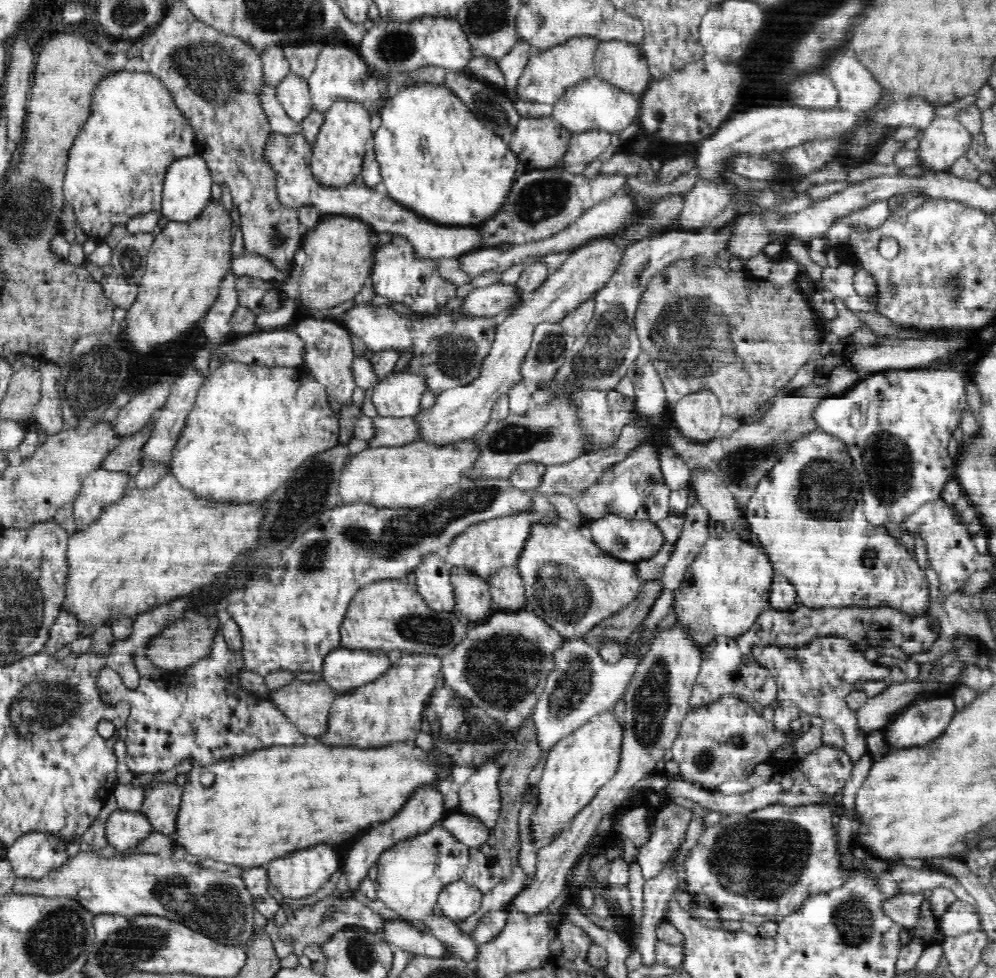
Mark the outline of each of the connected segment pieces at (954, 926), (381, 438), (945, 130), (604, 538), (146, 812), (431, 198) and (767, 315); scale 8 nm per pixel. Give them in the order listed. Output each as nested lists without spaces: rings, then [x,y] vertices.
[[[959,899],[948,904],[946,912],[938,918],[938,922],[945,936],[956,936],[960,932],[980,928],[979,918],[974,915],[972,906],[964,904]]]
[[[370,396],[361,406],[364,414],[373,418],[376,436],[368,442],[371,447],[405,446],[417,441],[423,436],[421,424],[417,419],[419,414],[410,416],[382,416]]]
[[[955,118],[934,119],[921,130],[918,152],[921,164],[929,171],[949,171],[972,146],[973,135]]]
[[[608,514],[588,521],[583,530],[587,534],[587,539],[600,548],[604,554],[611,556],[613,559],[629,563],[639,563],[652,558],[665,541],[655,523],[630,519],[617,514]]]
[[[175,779],[154,784],[143,790],[138,813],[148,819],[152,830],[175,840],[179,838],[179,816],[185,792],[186,786],[180,786]]]
[[[416,82],[412,86],[397,87],[393,89],[387,101],[384,102],[384,105],[377,112],[381,115],[382,121],[381,126],[373,134],[371,142],[381,173],[380,189],[387,195],[390,194],[390,199],[398,203],[400,207],[404,206],[409,211],[414,211],[418,216],[437,226],[470,228],[480,226],[488,219],[491,219],[502,208],[502,204],[506,202],[506,196],[508,196],[514,182],[517,180],[518,157],[511,151],[509,144],[506,144],[505,140],[494,134],[485,123],[474,116],[472,111],[466,106],[466,103],[458,98],[447,86],[436,85],[430,82]]]
[[[690,259],[668,265],[650,281],[632,322],[642,352],[652,361],[665,386],[668,408],[673,408],[681,396],[705,386],[719,395],[723,414],[739,420],[751,416],[771,396],[781,394],[822,339],[796,282],[776,289],[750,272],[726,273],[720,267],[714,267],[705,277],[696,277],[690,271]]]

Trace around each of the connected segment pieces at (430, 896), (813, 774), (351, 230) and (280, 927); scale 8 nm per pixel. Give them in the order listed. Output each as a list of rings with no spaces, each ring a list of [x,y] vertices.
[[[441,820],[428,832],[399,842],[383,852],[377,862],[377,896],[405,919],[420,919],[433,911],[442,887],[462,878],[470,859],[471,847],[460,841]]]
[[[823,744],[820,748],[816,748],[814,752],[808,754],[808,756],[800,758],[800,761],[794,766],[794,773],[801,773],[805,777],[806,784],[809,784],[810,788],[817,790],[816,800],[809,801],[808,804],[796,805],[794,807],[788,805],[770,805],[768,807],[753,810],[749,813],[731,813],[726,818],[721,819],[719,823],[706,827],[696,846],[694,846],[688,855],[686,890],[691,892],[693,902],[698,904],[700,908],[716,908],[718,911],[720,908],[731,906],[736,912],[740,912],[742,915],[758,914],[758,916],[770,916],[772,918],[778,916],[781,918],[796,912],[797,908],[802,906],[804,900],[806,900],[808,896],[812,896],[812,893],[824,892],[825,889],[834,888],[834,886],[840,884],[847,871],[839,870],[840,857],[835,852],[836,830],[833,830],[832,828],[831,818],[834,812],[834,796],[836,796],[838,792],[843,792],[844,788],[846,788],[846,782],[850,782],[854,764],[855,761],[844,748],[833,749],[830,746]]]
[[[328,215],[320,220],[316,228],[309,230],[302,242],[306,260],[302,274],[295,279],[296,289],[302,302],[308,304],[313,313],[354,299],[364,281],[372,272],[377,247],[377,234],[372,226],[356,218],[344,215]]]
[[[324,897],[315,905],[304,907],[302,910],[290,911],[282,906],[277,910],[276,916],[268,920],[268,934],[272,937],[276,952],[280,957],[303,954],[304,948],[311,943],[327,943],[334,935],[342,931],[362,929],[372,935],[387,940],[388,920],[374,912],[372,908],[365,906],[362,901],[354,899],[336,899]]]

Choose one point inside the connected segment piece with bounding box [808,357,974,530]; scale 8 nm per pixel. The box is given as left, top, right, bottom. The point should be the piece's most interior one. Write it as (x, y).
(897, 424)

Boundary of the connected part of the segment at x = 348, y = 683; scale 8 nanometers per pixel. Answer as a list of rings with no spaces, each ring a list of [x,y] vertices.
[[[333,649],[322,663],[323,680],[340,695],[352,693],[356,688],[377,680],[389,668],[386,651]]]

